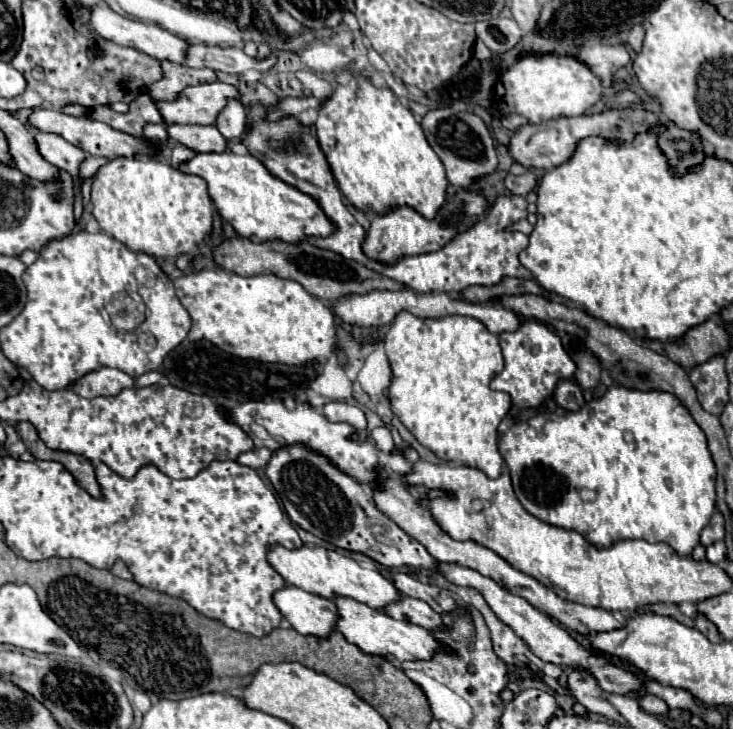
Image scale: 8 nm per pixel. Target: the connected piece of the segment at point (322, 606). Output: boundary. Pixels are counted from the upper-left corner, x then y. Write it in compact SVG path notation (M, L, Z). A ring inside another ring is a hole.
M285 586L273 594L273 602L283 618L299 634L325 638L337 622L337 610L331 600L305 592L297 586Z

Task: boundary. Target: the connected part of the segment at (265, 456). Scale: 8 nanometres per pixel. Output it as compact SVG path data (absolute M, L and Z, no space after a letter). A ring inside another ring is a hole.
M253 448L253 450L247 450L243 454L237 456L237 462L243 464L243 466L249 466L249 468L263 468L271 458L271 450L267 448Z

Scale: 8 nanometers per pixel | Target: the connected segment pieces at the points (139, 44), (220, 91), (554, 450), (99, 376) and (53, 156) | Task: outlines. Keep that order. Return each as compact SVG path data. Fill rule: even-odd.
M107 4L91 6L89 12L91 12L91 28L101 38L105 38L109 42L133 48L137 52L143 52L143 54L155 58L155 60L171 60L171 62L179 62L181 64L181 60L185 58L185 48L189 46L187 40L173 36L171 32L159 28L157 24L145 24L145 22L139 22L139 20L133 20L133 18L125 18L125 16L113 12Z
M223 82L187 86L175 100L155 102L163 124L215 124L217 112L225 106L229 96L237 96L237 90Z
M613 386L599 400L587 402L577 412L567 412L565 416L559 416L555 412L541 412L529 420L515 422L505 434L499 436L497 446L499 446L499 454L503 456L503 460L509 468L513 490L515 490L515 496L521 502L521 506L529 514L533 514L535 518L539 518L547 524L579 532L589 544L593 544L597 548L609 548L613 542L619 542L619 540L641 538L647 542L665 542L679 556L687 558L687 556L691 556L693 548L699 544L699 534L709 524L709 518L715 510L715 464L713 464L713 458L709 456L709 450L705 448L705 434L701 432L701 428L697 428L697 424L693 424L693 418L689 416L689 412L685 412L685 408L681 408L681 404L677 404L677 400L673 400L673 396L665 396L665 392L629 392L627 388ZM581 488L597 490L597 498L593 502L583 502L579 496Z
M101 368L85 374L71 386L71 390L83 398L95 398L95 396L117 396L123 388L131 386L133 378L129 378L125 372L113 368Z
M33 132L35 144L37 144L37 152L53 166L57 168L65 168L67 172L73 172L73 176L77 176L77 168L81 164L81 160L85 160L85 152L81 152L81 148L69 144L67 140L63 140L57 134L47 134L47 132Z

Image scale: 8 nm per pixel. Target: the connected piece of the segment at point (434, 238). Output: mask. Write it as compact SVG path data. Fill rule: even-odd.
M457 190L453 198L447 198L445 206L439 210L435 220L427 220L421 214L417 214L413 208L395 208L383 216L373 216L371 218L371 228L367 230L367 236L361 244L365 256L373 262L381 264L395 264L403 256L413 256L413 254L425 254L425 252L437 252L441 250L457 232L463 232L471 228L487 210L487 202L483 196L479 196L477 190Z

